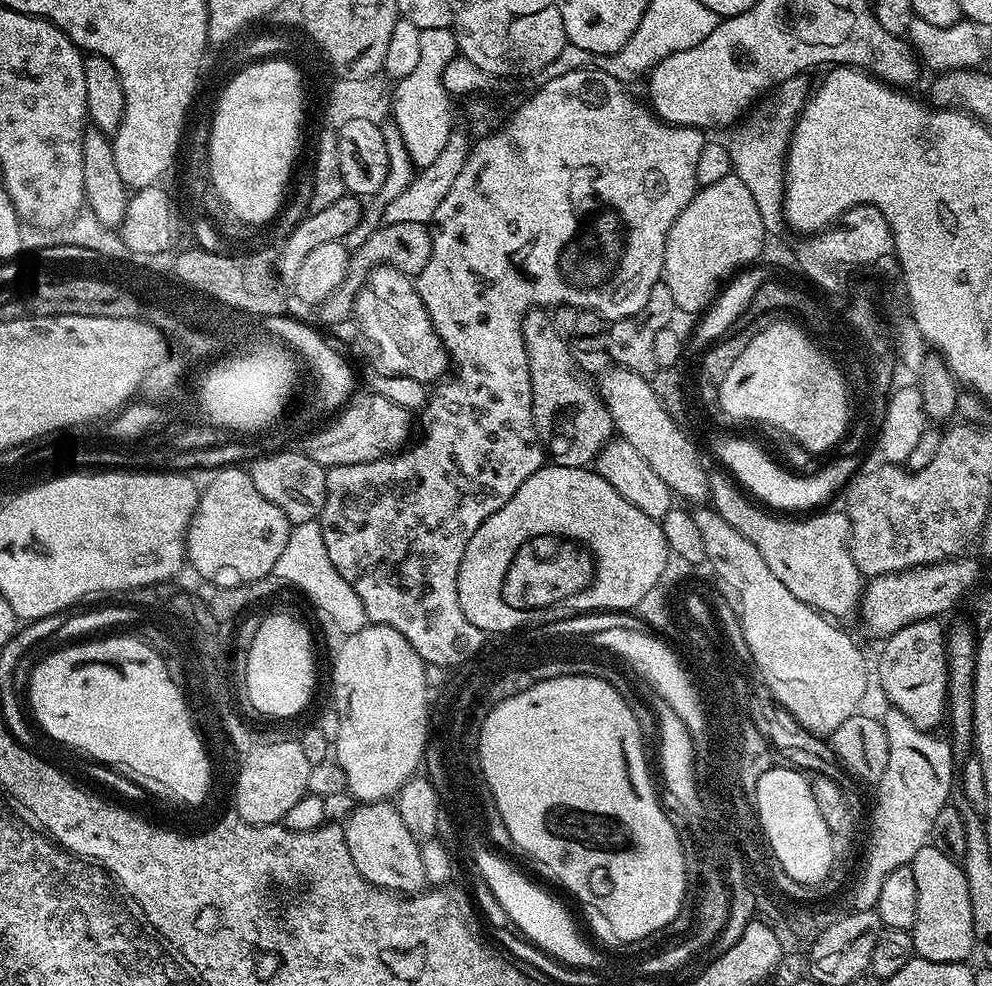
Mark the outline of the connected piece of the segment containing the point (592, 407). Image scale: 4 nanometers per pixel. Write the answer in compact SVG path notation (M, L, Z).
M531 308L526 314L526 318L522 320L522 342L526 346L526 358L530 366L534 426L536 433L540 436L540 443L544 446L547 459L552 464L567 468L588 468L614 436L612 415L604 405L604 399L600 397L597 385L593 381L591 384L587 374L576 365L569 341L564 340L562 334L557 334L554 330L554 322L549 309Z

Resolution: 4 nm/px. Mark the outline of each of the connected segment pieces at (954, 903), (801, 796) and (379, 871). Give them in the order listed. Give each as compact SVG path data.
M926 846L922 850L918 850L918 854L914 854L910 867L914 870L914 882L918 886L918 914L914 918L914 926L910 929L912 941L914 942L914 953L919 959L929 960L930 962L950 962L958 964L967 961L968 955L974 952L976 948L976 939L974 938L974 914L970 914L970 890L966 886L966 878L964 877L964 869L959 863L950 858L946 858L946 854L942 854L942 850Z
M770 767L758 780L755 815L789 881L819 886L837 863L832 835L814 802L812 781L792 768Z
M360 802L343 821L346 846L358 874L376 888L397 894L415 894L425 887L420 841L406 830L402 814L392 802Z

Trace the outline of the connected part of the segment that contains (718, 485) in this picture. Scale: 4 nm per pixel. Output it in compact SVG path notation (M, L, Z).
M713 471L708 478L711 507L715 508L718 514L722 514L722 518L726 518L726 522L730 522L730 526L734 526L734 530L738 530L738 534L742 534L742 538L750 538L750 542L754 542L754 546L758 549L758 554L762 554L766 566L770 566L770 574L776 575L782 581L782 586L786 586L786 590L790 590L790 594L794 594L794 598L806 602L811 608L815 608L817 612L829 618L855 613L859 609L866 580L861 576L858 566L854 566L852 551L848 548L848 538L852 535L852 524L848 520L847 513L844 510L838 510L838 512L820 510L815 513L817 516L805 515L804 517L808 516L805 520L787 520L789 518L787 515L773 514L761 507L759 503L753 502L749 493L727 471L719 471Z

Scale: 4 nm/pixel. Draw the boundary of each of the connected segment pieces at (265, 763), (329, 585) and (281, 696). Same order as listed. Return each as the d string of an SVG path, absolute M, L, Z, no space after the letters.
M299 739L276 740L273 744L257 743L243 758L236 776L235 815L247 824L279 824L286 810L294 806L308 792L312 764L306 762Z
M316 520L289 527L286 546L278 557L275 574L285 585L293 584L340 634L357 632L364 627L366 617L362 598L358 598L350 582L346 582L346 578L342 578L342 574L334 570L334 562L330 562L330 554L326 554L326 542L322 542L322 530Z
M276 612L273 616L265 615L258 627L253 644L248 650L246 662L245 688L246 698L256 712L264 716L296 716L312 700L312 691L316 688L316 660L312 657L312 636L300 620L292 616L283 616Z

